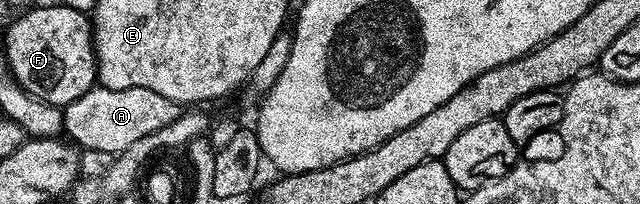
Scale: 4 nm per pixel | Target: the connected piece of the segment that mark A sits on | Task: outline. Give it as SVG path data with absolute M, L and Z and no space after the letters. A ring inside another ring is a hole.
M94 87L86 91L86 95L74 99L74 103L63 106L63 110L64 133L80 149L110 151L115 155L126 151L126 147L137 139L154 135L154 131L162 131L162 127L170 127L170 123L180 117L182 106L155 91L146 91L146 87L130 87L122 91Z

